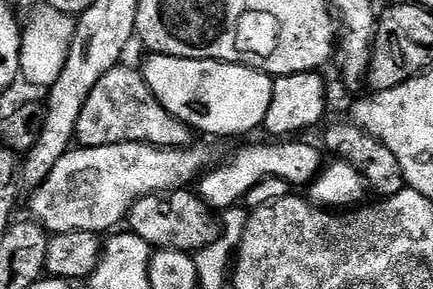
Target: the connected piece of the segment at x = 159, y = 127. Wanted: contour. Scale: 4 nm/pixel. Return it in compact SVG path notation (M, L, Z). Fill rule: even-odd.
M118 66L110 70L90 90L82 114L78 114L76 140L81 148L114 146L126 142L152 144L155 148L186 148L193 143L193 129L174 118L156 101L143 75L132 68Z

